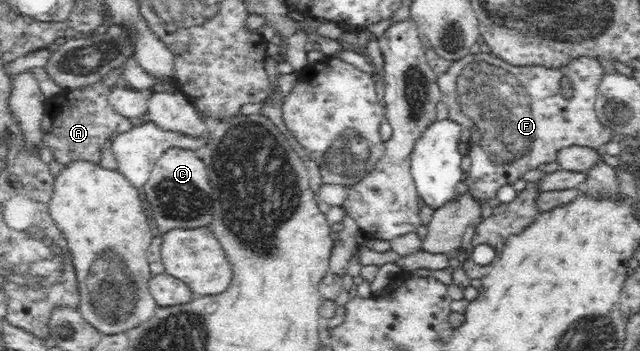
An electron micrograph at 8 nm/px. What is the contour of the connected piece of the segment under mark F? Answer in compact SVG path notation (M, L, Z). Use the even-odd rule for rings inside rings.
M468 53L462 57L462 59L456 60L451 63L448 67L448 71L443 74L438 74L436 82L441 93L441 99L444 104L447 105L449 109L448 118L460 122L462 128L467 128L473 131L472 140L469 141L470 149L467 153L471 159L470 171L467 173L468 180L464 181L466 185L469 186L471 196L478 197L481 201L488 201L490 197L496 195L496 191L499 191L502 185L514 185L517 180L521 179L521 176L528 171L536 170L540 165L548 165L548 163L558 163L557 155L566 147L571 147L571 145L579 145L579 147L590 147L591 149L597 150L602 148L608 141L618 139L612 131L607 130L598 119L597 113L595 112L595 99L598 93L598 87L600 87L600 81L604 79L604 67L600 65L598 60L582 57L581 59L576 59L572 65L568 67L562 67L562 69L545 69L545 67L514 67L502 59L495 57L493 53ZM562 77L566 77L571 85L571 94L566 96L562 92Z

